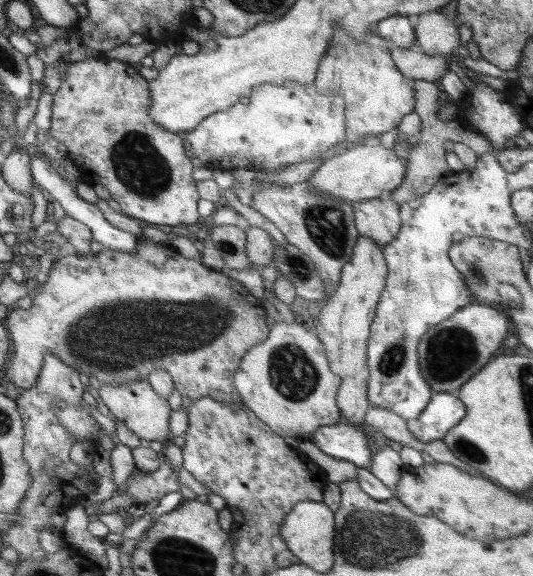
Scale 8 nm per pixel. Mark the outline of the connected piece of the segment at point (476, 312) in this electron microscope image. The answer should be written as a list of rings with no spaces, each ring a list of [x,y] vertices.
[[[470,303],[448,319],[432,326],[417,345],[419,368],[430,386],[431,395],[445,391],[455,392],[478,373],[491,360],[490,353],[498,349],[504,337],[508,336],[509,323],[509,317],[498,308],[483,303]]]

